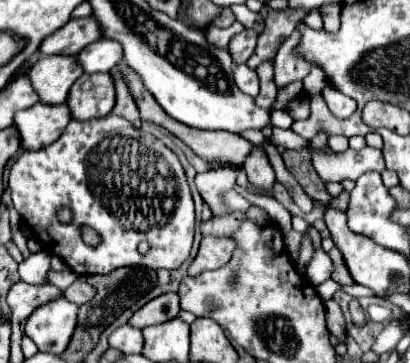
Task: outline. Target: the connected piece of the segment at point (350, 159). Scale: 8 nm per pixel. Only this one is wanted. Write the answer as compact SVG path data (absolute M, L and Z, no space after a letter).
M320 131L320 135L314 135L312 139L312 163L318 173L318 177L324 183L342 183L344 179L356 181L366 171L377 171L382 173L385 170L385 160L382 150L364 147L362 151L348 149L344 153L330 151L328 155L320 149L326 147L326 133Z

